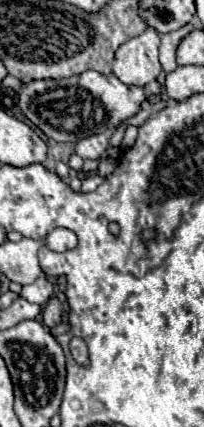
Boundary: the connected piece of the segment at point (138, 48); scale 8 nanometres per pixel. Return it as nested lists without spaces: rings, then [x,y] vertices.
[[[146,29],[142,35],[122,43],[112,63],[114,75],[122,83],[136,87],[144,87],[146,83],[154,81],[162,71],[158,63],[158,45],[160,37],[154,29]]]

